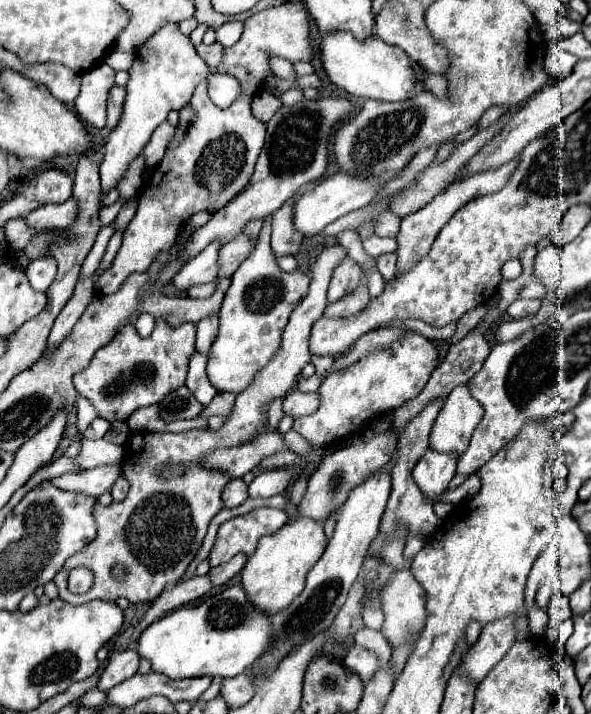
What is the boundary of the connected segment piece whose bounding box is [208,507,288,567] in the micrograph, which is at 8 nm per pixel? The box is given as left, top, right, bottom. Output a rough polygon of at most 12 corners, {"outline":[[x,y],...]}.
{"outline":[[260,507],[224,521],[210,565],[254,555],[260,537],[286,523],[286,511]]}

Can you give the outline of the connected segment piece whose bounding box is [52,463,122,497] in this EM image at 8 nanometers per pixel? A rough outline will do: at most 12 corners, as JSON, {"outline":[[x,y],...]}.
{"outline":[[122,465],[64,473],[52,483],[88,497],[110,491]]}

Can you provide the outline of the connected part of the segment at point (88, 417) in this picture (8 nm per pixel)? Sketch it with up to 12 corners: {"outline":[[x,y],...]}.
{"outline":[[76,399],[78,431],[84,433],[98,417],[92,403]]}

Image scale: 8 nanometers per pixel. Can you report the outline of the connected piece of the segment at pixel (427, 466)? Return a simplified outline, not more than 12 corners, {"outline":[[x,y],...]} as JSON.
{"outline":[[426,451],[414,481],[426,497],[438,497],[456,475],[456,457]]}

